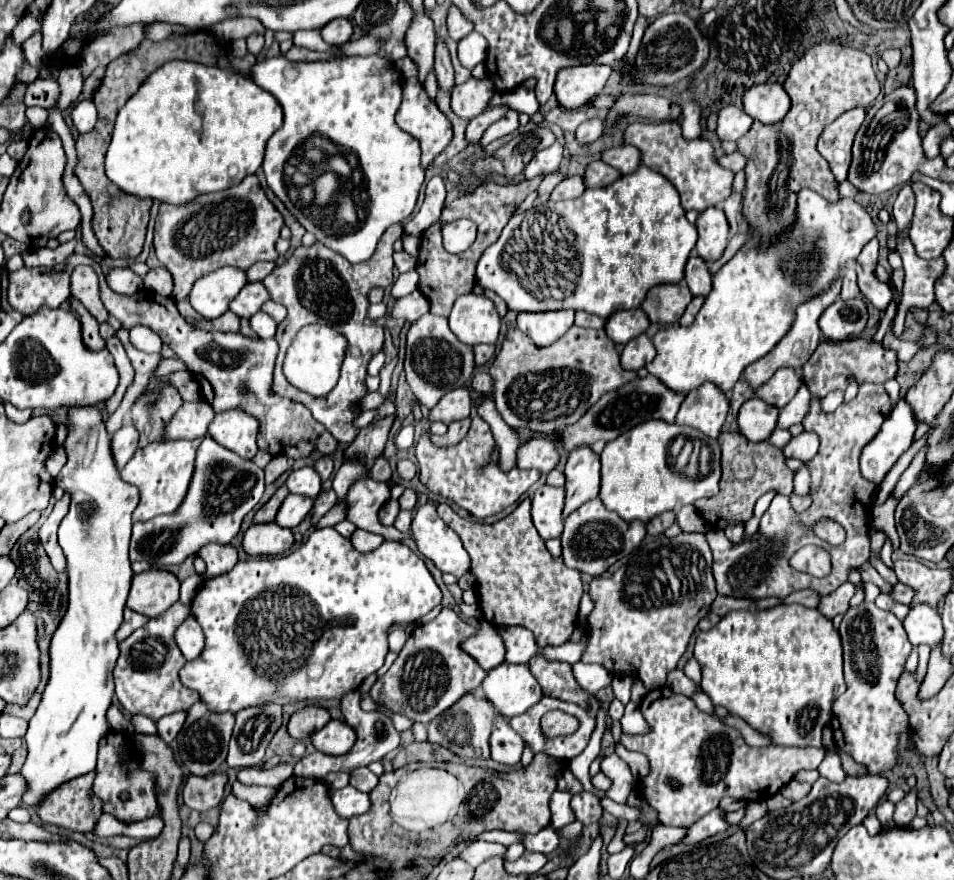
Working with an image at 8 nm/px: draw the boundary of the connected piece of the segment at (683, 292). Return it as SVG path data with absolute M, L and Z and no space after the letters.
M685 282L659 284L649 290L641 308L645 310L651 322L675 324L691 300L693 296L689 294L689 288L685 286Z

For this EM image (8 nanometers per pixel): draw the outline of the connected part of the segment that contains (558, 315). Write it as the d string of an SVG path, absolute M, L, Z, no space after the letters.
M573 310L559 312L521 312L517 328L531 336L537 346L549 346L573 326Z

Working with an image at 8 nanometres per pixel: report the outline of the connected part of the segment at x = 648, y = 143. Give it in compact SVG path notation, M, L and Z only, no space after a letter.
M675 120L633 122L625 132L625 142L637 146L643 152L643 164L665 176L677 188L681 196L681 206L685 210L693 208L697 212L703 212L709 206L717 206L731 194L731 182L735 174L715 162L713 146L707 140L683 140L681 126Z

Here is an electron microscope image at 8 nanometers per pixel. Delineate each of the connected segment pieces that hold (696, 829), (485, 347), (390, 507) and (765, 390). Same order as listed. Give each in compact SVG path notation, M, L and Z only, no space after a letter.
M715 808L709 814L705 814L701 820L697 820L691 828L687 828L685 838L679 844L697 844L709 836L721 834L727 828L731 828L731 824L727 822L727 812L723 808Z
M477 344L477 346L473 348L473 352L475 352L475 364L481 366L481 364L487 364L487 362L493 358L495 346L493 346L493 344Z
M389 500L389 502L379 510L379 520L381 520L383 524L393 524L397 512L399 512L399 502L397 502L397 500Z
M781 368L773 374L773 378L769 378L769 382L761 384L755 390L755 396L777 408L783 408L795 396L799 384L801 384L801 378L795 370Z

